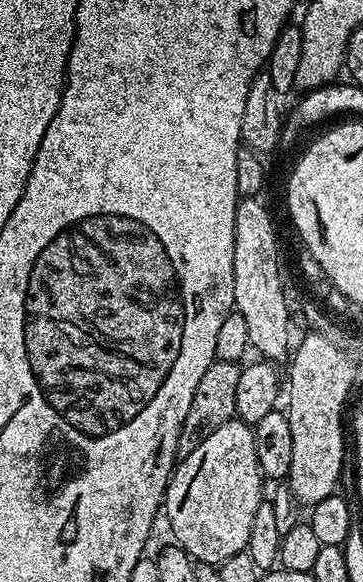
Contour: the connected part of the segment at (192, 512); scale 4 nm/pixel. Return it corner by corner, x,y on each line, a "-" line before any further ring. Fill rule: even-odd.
236,418
223,422
223,426
207,434
207,438
203,438
199,446
191,450
191,454
180,457
169,478
163,501
163,516
169,519
169,528
177,539
174,541
194,561
203,564
219,566
227,558
246,551
255,510
259,509
263,501
261,484
263,477
257,469
257,455
253,453
253,428

